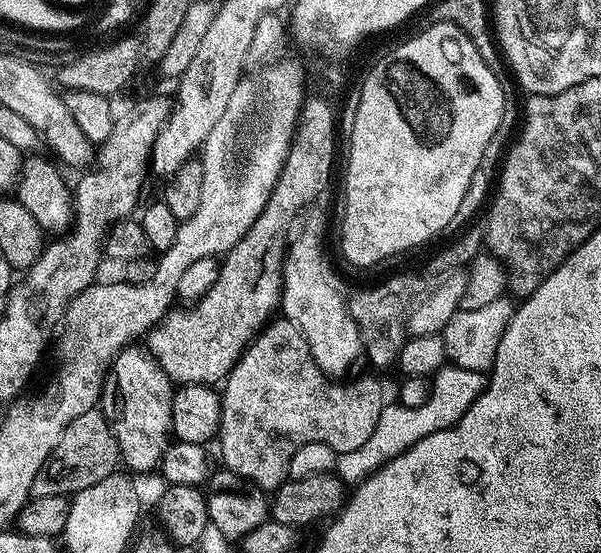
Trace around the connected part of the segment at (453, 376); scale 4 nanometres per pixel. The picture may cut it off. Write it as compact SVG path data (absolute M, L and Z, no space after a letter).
M447 364L432 375L432 381L429 383L430 394L420 407L383 405L380 420L376 420L376 428L372 436L368 436L366 443L338 454L337 477L346 484L363 482L369 474L374 474L383 464L391 462L396 456L412 448L412 444L424 440L424 436L432 436L432 432L440 432L444 428L456 425L460 416L468 412L470 405L486 389L486 379L487 375L481 370L469 370Z

